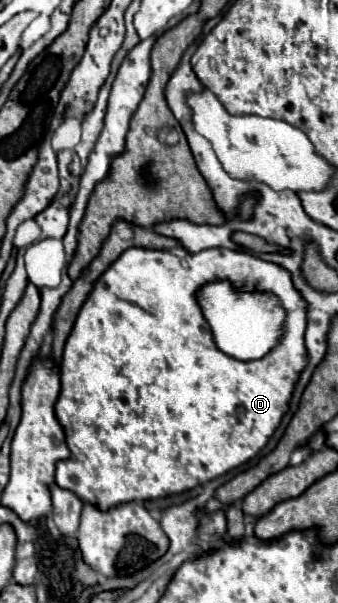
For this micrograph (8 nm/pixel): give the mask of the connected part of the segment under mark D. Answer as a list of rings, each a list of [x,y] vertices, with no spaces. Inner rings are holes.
[[[133,247],[127,249],[115,263],[111,263],[111,267],[97,279],[91,295],[87,297],[87,301],[83,303],[77,321],[73,325],[73,331],[65,343],[63,349],[63,357],[61,357],[61,395],[55,403],[55,415],[59,419],[59,423],[63,425],[65,437],[67,437],[67,447],[71,451],[69,459],[63,459],[61,463],[57,463],[57,473],[55,473],[55,483],[63,489],[73,491],[81,501],[93,503],[99,509],[109,509],[113,505],[119,503],[127,503],[127,501],[145,501],[145,499],[157,499],[157,497],[167,497],[173,493],[181,493],[187,491],[195,485],[201,485],[205,481],[217,479],[221,475],[225,475],[227,471],[247,463],[249,459],[253,459],[269,441],[269,437],[275,433],[275,429],[279,427],[283,415],[289,409],[289,401],[293,395],[293,389],[299,381],[301,371],[307,367],[307,347],[305,347],[305,329],[307,329],[307,311],[309,305],[303,299],[303,295],[293,287],[291,281],[291,273],[277,265],[277,263],[269,263],[263,261],[255,255],[251,255],[249,251],[231,251],[231,249],[203,249],[199,253],[189,253],[187,255],[187,263],[189,267],[181,267],[179,257],[171,255],[169,251],[143,251],[141,247]],[[213,279],[231,279],[235,285],[245,287],[245,289],[261,289],[261,291],[273,291],[279,295],[283,307],[287,309],[287,323],[285,323],[285,335],[279,341],[279,345],[265,355],[259,361],[249,361],[249,363],[241,363],[235,361],[227,355],[223,355],[209,333],[209,327],[203,319],[203,313],[199,309],[199,305],[195,303],[195,289],[207,281]]]

